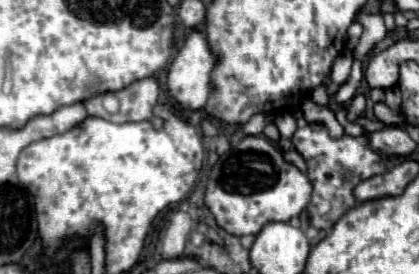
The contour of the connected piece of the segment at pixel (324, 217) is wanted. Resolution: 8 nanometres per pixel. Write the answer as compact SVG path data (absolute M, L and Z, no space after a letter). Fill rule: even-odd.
M308 124L308 126L296 130L292 144L304 156L304 160L308 164L306 174L314 186L312 200L308 204L308 218L316 230L326 230L326 232L332 230L332 226L352 206L356 206L354 188L360 184L360 180L372 178L386 170L384 158L370 148L368 134L362 134L362 136L344 134L340 138L332 138L324 124Z

